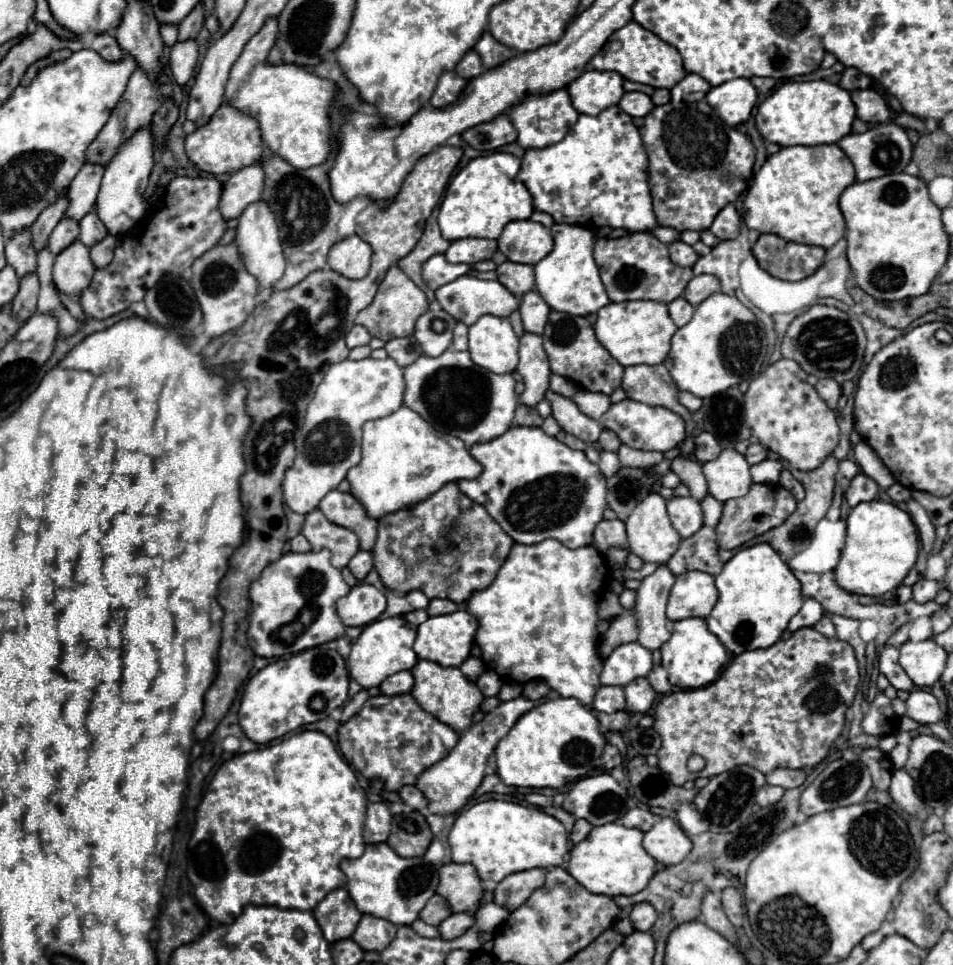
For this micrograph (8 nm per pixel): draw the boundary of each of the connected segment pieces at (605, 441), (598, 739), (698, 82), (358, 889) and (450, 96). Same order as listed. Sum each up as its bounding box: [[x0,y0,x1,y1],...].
[[599,430,621,452],[497,698,605,788],[671,74,709,102],[341,844,439,926],[431,72,465,108]]

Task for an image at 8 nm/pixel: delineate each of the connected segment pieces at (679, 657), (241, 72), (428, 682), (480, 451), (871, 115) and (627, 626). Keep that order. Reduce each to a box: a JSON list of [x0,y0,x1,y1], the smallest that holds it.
[[661,618,727,688],[225,18,335,168],[411,660,483,732],[457,426,607,548],[851,88,891,124],[599,610,637,660]]

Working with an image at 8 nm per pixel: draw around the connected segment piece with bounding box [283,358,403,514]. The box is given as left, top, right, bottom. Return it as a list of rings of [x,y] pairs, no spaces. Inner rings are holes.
[[[343,360],[333,364],[315,398],[307,408],[305,422],[295,438],[297,456],[283,480],[285,504],[297,512],[307,514],[321,498],[335,490],[347,472],[361,462],[361,428],[367,420],[383,418],[403,406],[403,370],[395,360]]]

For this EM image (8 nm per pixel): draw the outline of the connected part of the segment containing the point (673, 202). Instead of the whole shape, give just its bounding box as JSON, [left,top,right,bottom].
[639,102,755,230]

